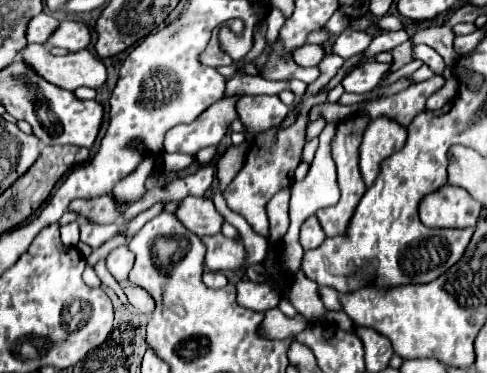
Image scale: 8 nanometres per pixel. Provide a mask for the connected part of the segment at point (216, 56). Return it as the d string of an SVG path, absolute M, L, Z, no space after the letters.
M214 32L210 46L204 50L204 54L200 56L200 62L208 64L208 66L220 66L220 64L232 64L232 58L218 46L218 32Z

